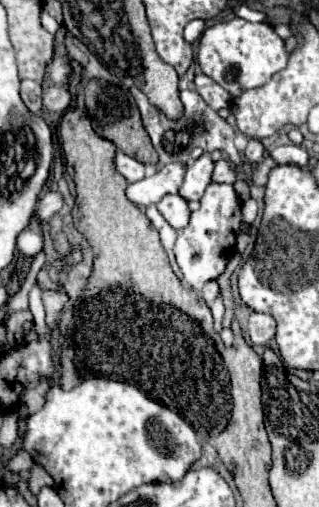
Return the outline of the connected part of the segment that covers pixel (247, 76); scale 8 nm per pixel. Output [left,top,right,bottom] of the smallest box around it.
[198,18,288,98]

